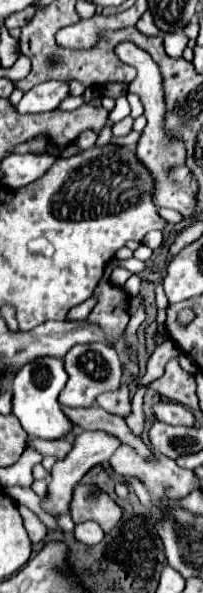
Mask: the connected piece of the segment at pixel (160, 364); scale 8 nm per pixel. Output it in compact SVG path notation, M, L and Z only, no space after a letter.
M167 338L163 344L157 346L157 350L151 354L149 362L147 362L147 374L141 378L143 384L149 384L151 380L159 378L165 370L165 364L171 360L171 358L177 358L181 354L181 348L171 340Z

